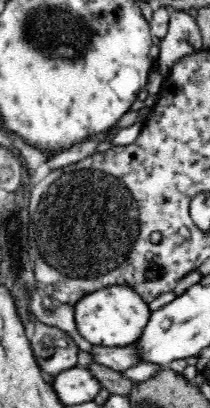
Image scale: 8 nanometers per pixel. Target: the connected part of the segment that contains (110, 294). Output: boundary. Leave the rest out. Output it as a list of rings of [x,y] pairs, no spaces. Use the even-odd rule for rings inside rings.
[[[111,285],[99,289],[82,297],[73,307],[80,335],[92,345],[104,347],[126,347],[138,341],[151,313],[149,305],[142,297],[134,289],[124,285]]]

